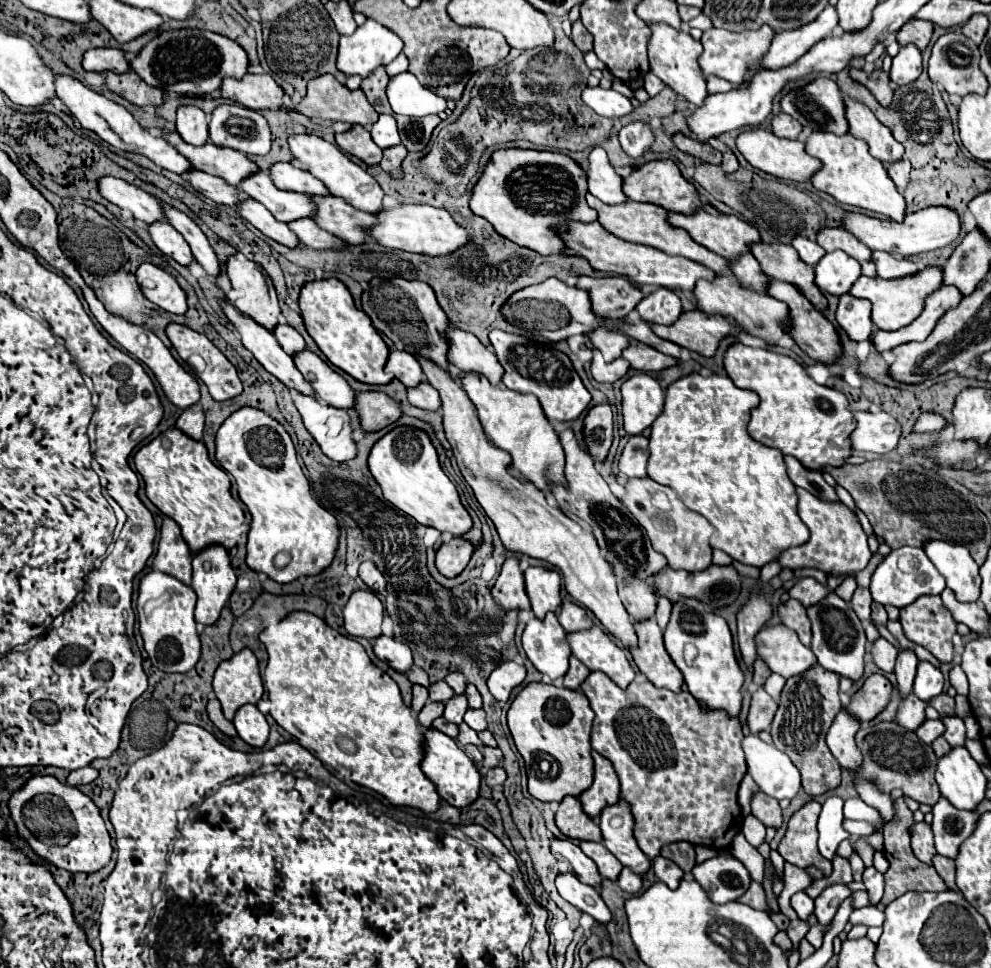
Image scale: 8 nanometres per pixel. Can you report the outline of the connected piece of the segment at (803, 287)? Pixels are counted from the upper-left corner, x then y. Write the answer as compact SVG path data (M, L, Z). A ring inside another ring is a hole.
M752 244L752 254L760 262L762 270L780 282L794 284L820 312L826 310L826 298L814 284L814 268L804 264L792 246L784 244Z

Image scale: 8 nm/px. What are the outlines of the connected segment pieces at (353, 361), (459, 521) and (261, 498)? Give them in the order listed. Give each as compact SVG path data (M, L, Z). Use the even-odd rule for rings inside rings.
M338 278L306 282L300 290L300 310L308 334L326 354L330 364L366 384L388 384L392 380L392 376L384 372L388 348L382 336L376 332L368 316L356 308L350 290Z
M394 426L372 446L368 468L374 480L380 484L384 498L398 510L412 516L416 522L434 526L440 532L446 530L454 536L462 536L466 530L470 530L470 514L462 506L456 486L440 468L436 448L424 430L412 426Z
M252 406L232 412L216 434L216 460L234 476L238 496L252 514L246 556L252 570L264 572L272 580L286 584L304 574L318 574L330 566L338 546L338 522L312 498L292 438L280 422ZM278 552L290 554L292 560L288 566L274 566L274 556Z

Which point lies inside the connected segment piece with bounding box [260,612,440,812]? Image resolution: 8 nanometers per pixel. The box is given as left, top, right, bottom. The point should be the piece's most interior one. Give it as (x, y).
(321, 685)

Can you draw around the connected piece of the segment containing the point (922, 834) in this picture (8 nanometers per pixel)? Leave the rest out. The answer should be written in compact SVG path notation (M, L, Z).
M924 820L916 822L912 826L912 850L914 850L916 858L926 862L926 864L930 864L932 856L936 854L934 838L932 838L932 826L926 824Z

